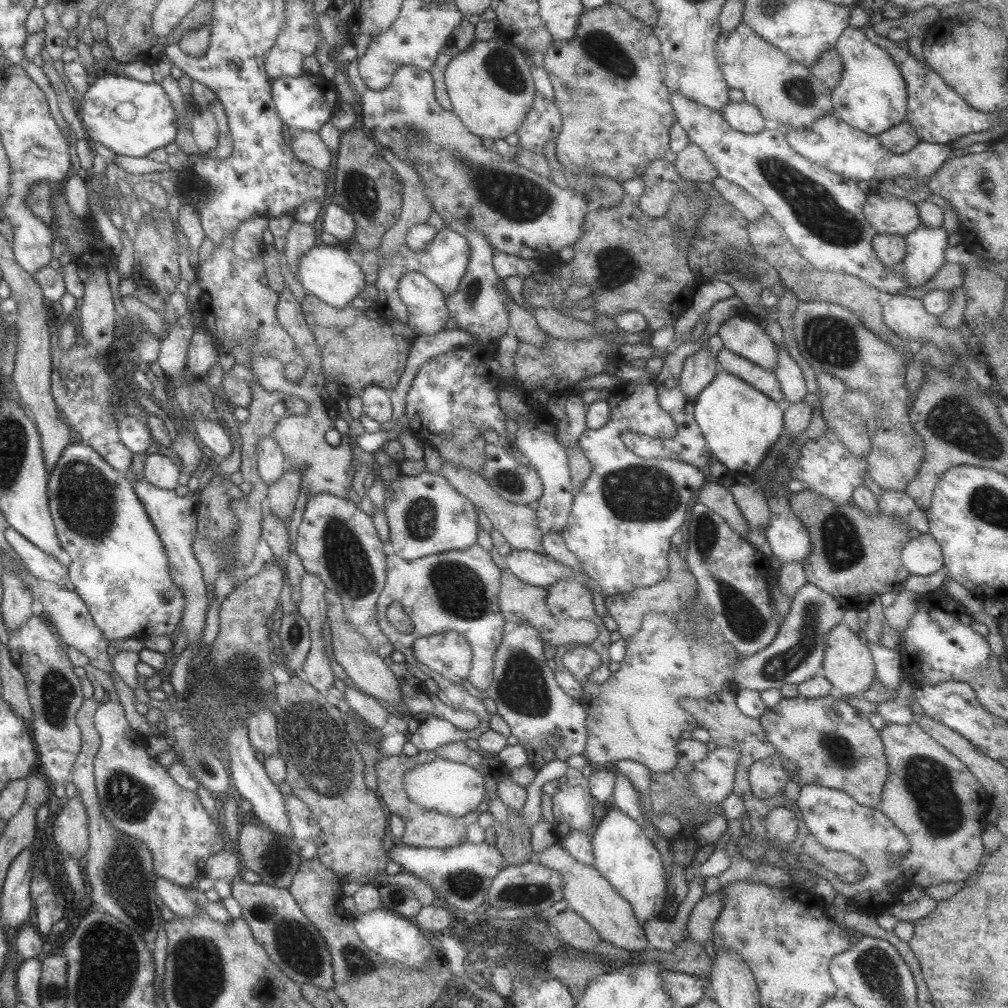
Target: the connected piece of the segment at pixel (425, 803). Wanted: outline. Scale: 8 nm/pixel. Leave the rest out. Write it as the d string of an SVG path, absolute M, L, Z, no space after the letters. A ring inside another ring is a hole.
M443 758L407 770L403 776L403 788L414 804L453 817L475 812L485 795L485 782L477 770Z

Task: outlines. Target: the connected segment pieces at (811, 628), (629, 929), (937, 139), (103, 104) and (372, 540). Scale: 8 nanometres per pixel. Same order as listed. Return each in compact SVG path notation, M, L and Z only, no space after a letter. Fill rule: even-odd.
M806 582L800 586L793 594L789 612L780 621L771 644L738 662L733 671L732 686L761 694L771 688L780 689L784 684L799 685L813 677L823 660L825 635L837 623L843 622L844 611L845 608L833 596L817 588L817 585Z
M558 842L547 845L543 851L539 851L537 863L563 876L563 899L567 908L576 912L589 926L592 926L606 944L635 952L648 948L644 930L637 924L631 905L617 894L595 867L573 859Z
M866 27L864 29L865 36L877 46L888 52L903 80L905 81L906 96L906 121L913 126L915 134L920 140L925 142L947 144L951 140L956 140L969 132L981 132L981 130L991 130L998 119L997 112L981 112L980 110L971 108L969 104L963 100L961 95L949 88L943 79L939 77L927 63L917 61L907 49L897 46L897 43L881 37L873 32L873 29Z
M110 70L97 75L81 99L75 102L75 107L89 142L99 142L114 154L146 156L152 150L174 142L177 134L175 109L160 84L139 82Z
M323 492L306 500L293 548L295 554L305 571L317 575L327 589L337 592L347 626L359 632L377 656L389 657L394 648L377 624L376 608L386 578L388 548L377 536L371 516L351 500Z

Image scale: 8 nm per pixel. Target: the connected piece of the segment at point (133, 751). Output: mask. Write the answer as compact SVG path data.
M104 699L94 713L93 723L100 739L99 749L93 760L94 785L103 816L117 830L139 838L139 841L151 850L151 862L156 876L161 876L177 886L187 887L193 880L201 877L205 860L213 856L213 853L227 848L221 836L224 831L224 828L221 828L223 824L218 821L220 828L217 829L217 825L201 807L198 795L193 790L185 790L179 786L171 779L166 768L149 757L146 750L147 738L130 728L120 704Z

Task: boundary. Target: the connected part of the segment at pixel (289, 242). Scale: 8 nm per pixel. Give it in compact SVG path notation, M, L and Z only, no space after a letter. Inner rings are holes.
M294 221L286 235L284 255L291 273L296 276L296 265L300 256L315 244L315 228L312 224Z

